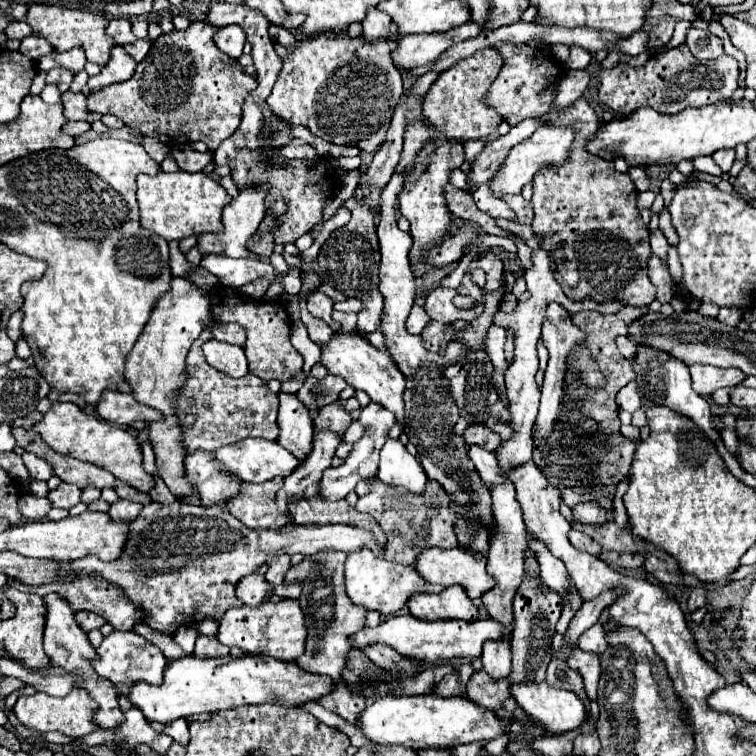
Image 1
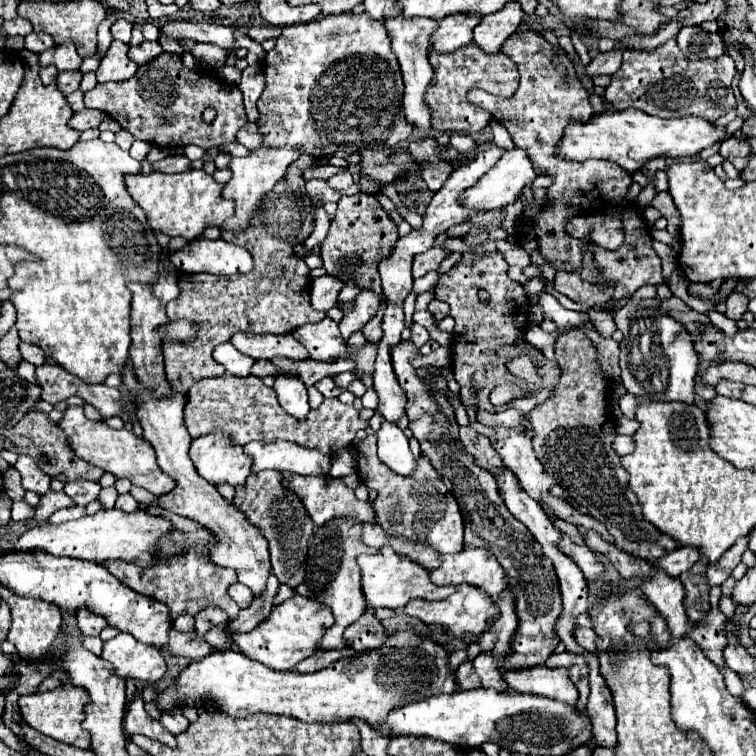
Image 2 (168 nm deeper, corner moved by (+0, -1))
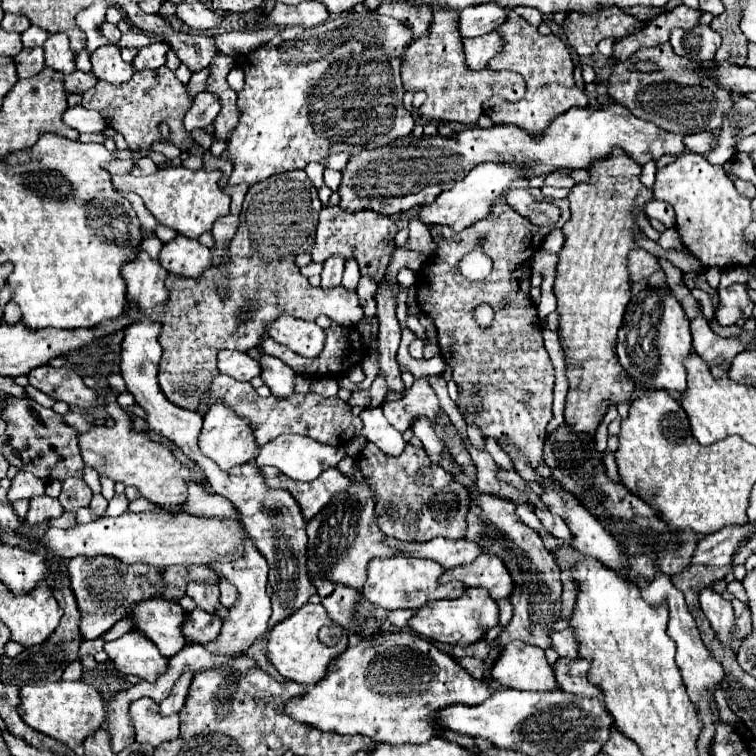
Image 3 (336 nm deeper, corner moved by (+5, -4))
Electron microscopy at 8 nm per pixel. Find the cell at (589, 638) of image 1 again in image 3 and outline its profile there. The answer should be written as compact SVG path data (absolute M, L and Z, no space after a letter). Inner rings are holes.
M567 627L565 631L555 631L555 633L551 633L551 639L553 639L553 649L561 657L569 657L569 659L579 657L579 647L577 647L577 639L575 639L573 629Z

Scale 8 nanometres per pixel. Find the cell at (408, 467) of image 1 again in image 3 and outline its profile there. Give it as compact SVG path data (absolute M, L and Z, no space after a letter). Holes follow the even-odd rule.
M365 409L361 413L361 421L363 421L363 435L367 437L367 441L375 443L385 455L401 455L401 451L405 449L405 441L401 437L401 433L385 419L381 409Z

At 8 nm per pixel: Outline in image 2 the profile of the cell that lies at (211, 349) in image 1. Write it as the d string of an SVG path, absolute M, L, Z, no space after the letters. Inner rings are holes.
M230 342L226 344L218 344L214 348L214 360L218 364L222 364L228 372L232 372L234 376L250 376L250 368L256 362L254 358L238 352Z

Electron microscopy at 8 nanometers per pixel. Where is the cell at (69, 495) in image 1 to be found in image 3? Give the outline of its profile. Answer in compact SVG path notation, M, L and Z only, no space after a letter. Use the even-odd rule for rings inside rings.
M39 495L39 497L31 499L25 521L29 525L39 525L39 523L45 523L45 521L49 521L53 517L59 517L61 513L63 513L63 507L61 507L61 503L57 499L49 497L49 495Z

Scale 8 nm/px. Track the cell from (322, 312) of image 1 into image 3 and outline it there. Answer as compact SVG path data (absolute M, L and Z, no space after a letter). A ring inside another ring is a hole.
M333 255L323 263L323 273L321 273L321 287L323 289L333 289L333 287L341 285L343 265L345 265L345 261L339 255Z

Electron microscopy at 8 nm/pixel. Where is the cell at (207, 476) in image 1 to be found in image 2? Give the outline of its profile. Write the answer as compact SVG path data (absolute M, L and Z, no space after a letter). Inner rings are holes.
M210 432L194 438L190 458L198 474L214 486L222 482L242 486L252 466L252 458L244 454L244 446L234 444L226 432Z

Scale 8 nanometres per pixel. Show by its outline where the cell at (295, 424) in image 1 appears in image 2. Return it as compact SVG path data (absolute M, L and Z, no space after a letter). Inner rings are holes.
M276 370L274 372L274 378L276 378L276 382L274 382L272 388L274 388L276 396L278 396L280 406L288 414L304 420L306 414L308 414L308 410L310 410L310 406L308 406L306 386L302 384L302 380L296 378L296 376L288 376L282 370Z

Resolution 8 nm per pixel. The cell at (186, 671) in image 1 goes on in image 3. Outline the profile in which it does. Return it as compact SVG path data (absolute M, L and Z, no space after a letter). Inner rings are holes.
M399 631L361 639L355 647L347 647L341 655L337 655L329 663L325 677L313 687L309 687L305 695L293 697L283 707L283 711L293 721L317 727L321 731L335 731L341 735L367 735L375 743L403 745L403 743L425 743L427 739L439 733L439 729L433 727L433 713L437 709L453 703L475 705L485 701L493 693L495 687L489 687L483 681L475 681L463 667L457 665L457 661L451 655L439 651L433 643L417 635Z

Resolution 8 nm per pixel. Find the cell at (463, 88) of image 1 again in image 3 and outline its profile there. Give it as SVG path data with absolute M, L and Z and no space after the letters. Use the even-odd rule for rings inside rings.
M433 7L433 23L429 35L417 39L409 49L405 63L401 65L401 77L405 91L417 93L425 91L427 99L417 109L419 119L423 121L457 121L465 127L475 127L481 117L481 105L485 99L499 95L510 102L517 102L525 95L525 81L521 75L511 71L471 71L465 63L461 35L457 31L457 11L435 9Z

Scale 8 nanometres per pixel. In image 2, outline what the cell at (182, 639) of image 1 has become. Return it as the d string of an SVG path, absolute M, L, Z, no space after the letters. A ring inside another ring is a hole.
M182 614L174 620L174 630L178 632L192 632L194 630L194 616L190 614Z

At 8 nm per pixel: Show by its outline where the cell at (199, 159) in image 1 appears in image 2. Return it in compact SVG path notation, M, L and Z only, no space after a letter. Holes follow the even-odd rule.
M166 156L160 162L152 164L154 172L164 172L164 174L174 174L174 172L184 172L190 168L190 160L186 156Z

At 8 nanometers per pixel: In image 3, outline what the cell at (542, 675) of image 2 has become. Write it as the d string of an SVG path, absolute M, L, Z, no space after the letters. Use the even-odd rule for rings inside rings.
M509 643L493 665L493 679L507 689L555 691L559 689L545 651L525 643Z

